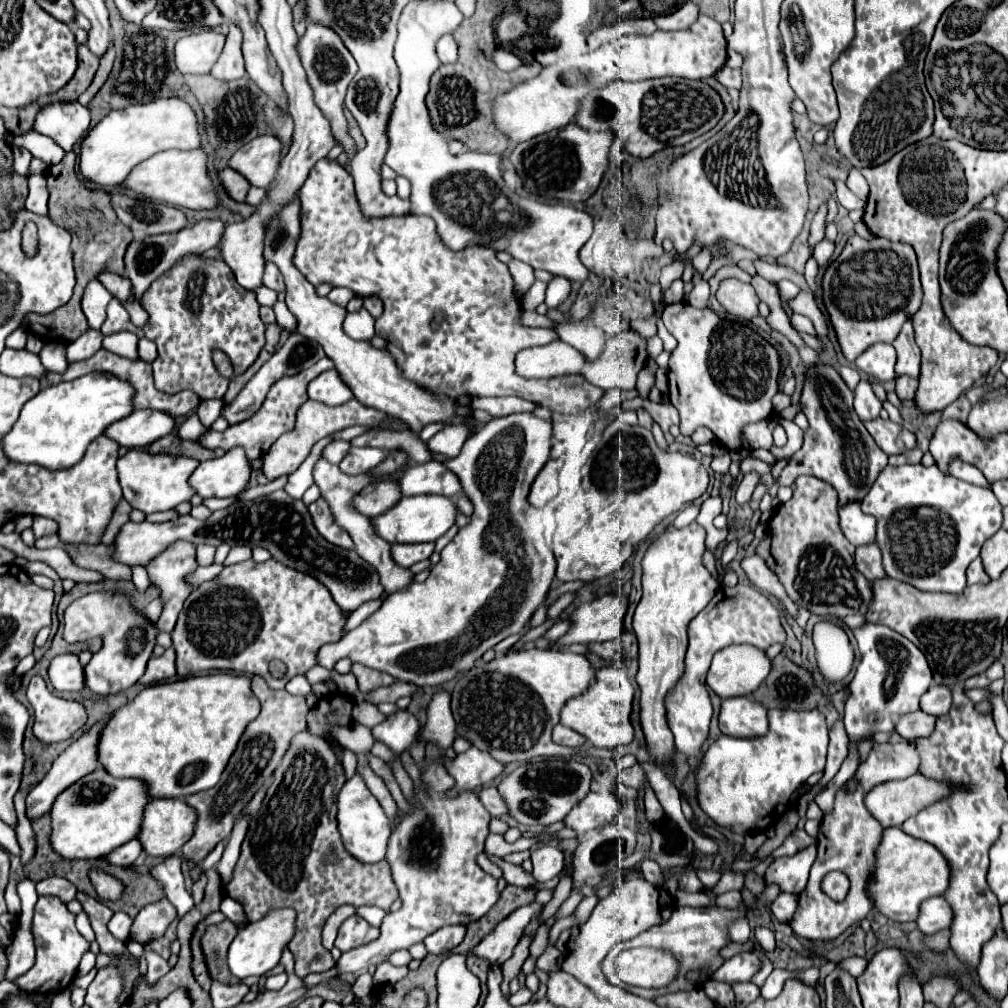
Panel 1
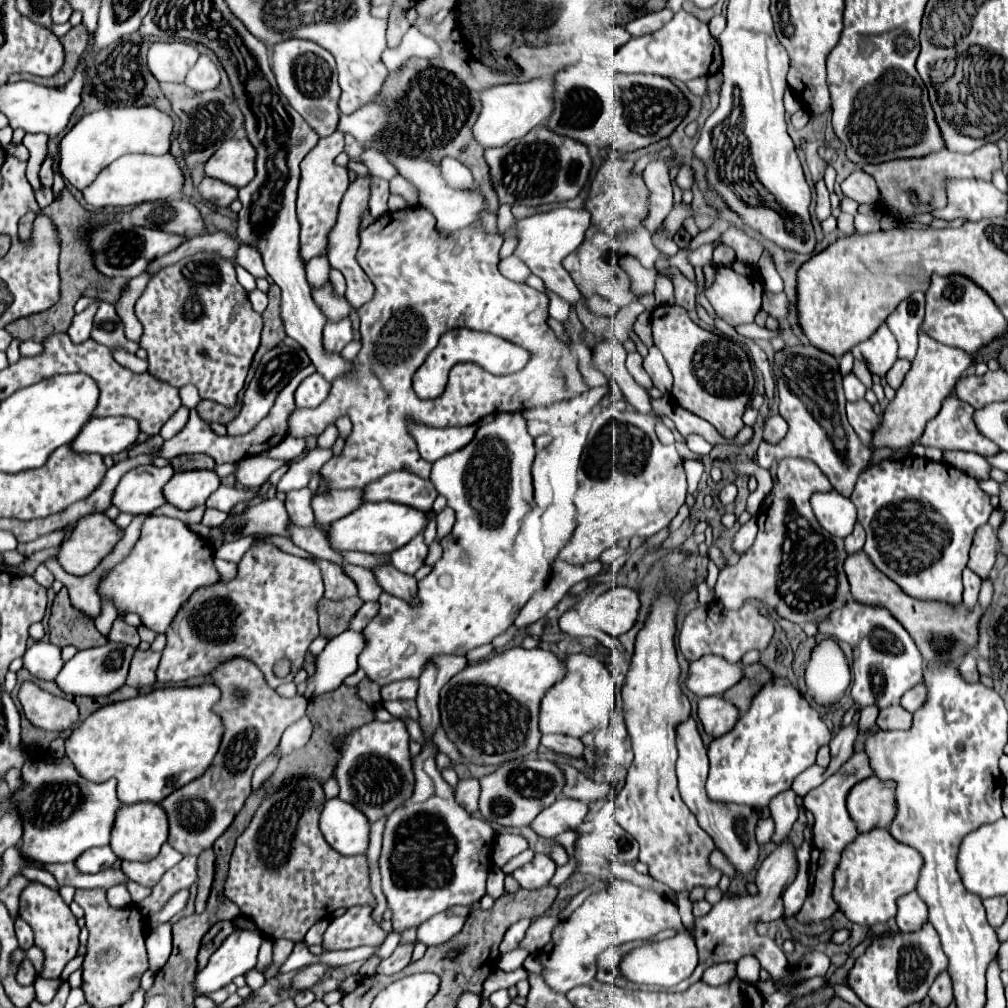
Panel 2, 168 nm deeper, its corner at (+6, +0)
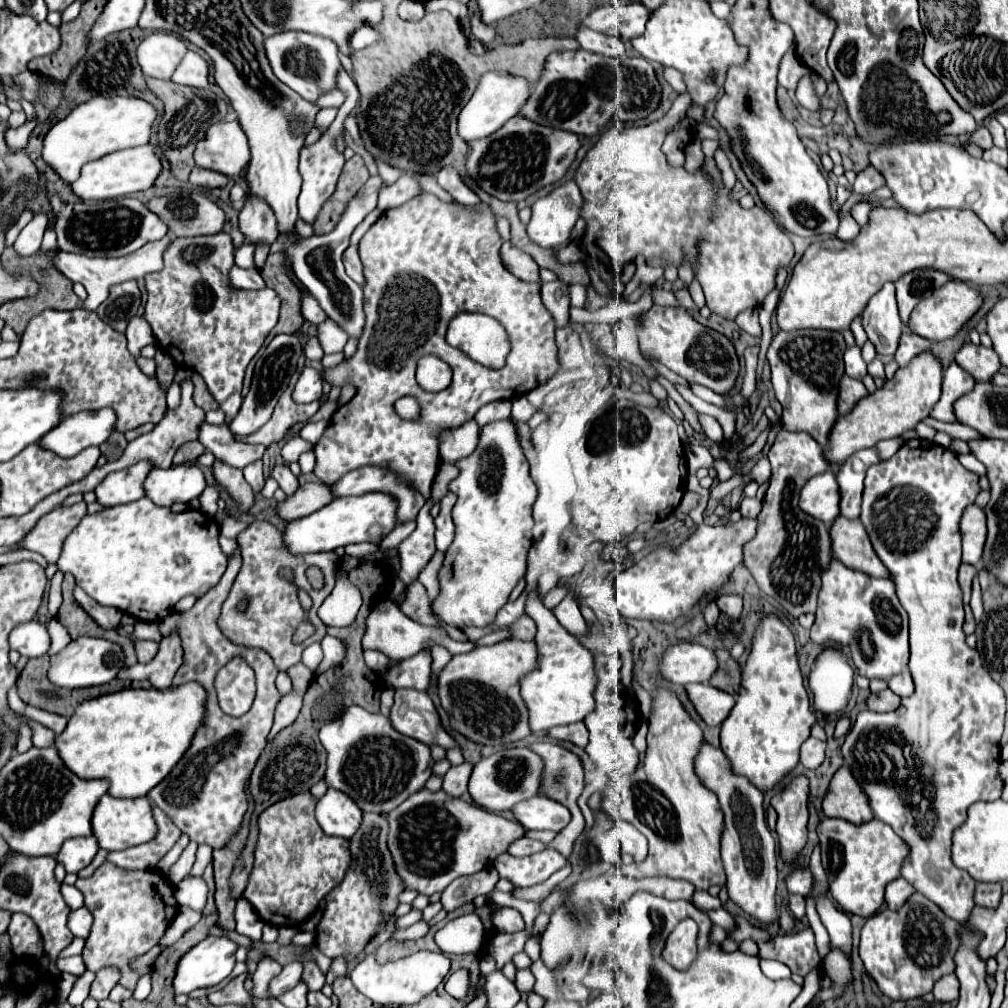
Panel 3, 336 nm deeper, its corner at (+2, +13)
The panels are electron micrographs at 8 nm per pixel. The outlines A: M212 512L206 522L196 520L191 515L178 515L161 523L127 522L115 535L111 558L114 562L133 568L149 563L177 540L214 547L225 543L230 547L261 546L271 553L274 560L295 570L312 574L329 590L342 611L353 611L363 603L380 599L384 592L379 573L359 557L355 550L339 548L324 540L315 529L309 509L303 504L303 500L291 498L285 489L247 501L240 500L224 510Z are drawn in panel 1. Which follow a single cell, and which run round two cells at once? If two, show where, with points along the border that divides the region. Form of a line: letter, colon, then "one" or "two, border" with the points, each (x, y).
A: one

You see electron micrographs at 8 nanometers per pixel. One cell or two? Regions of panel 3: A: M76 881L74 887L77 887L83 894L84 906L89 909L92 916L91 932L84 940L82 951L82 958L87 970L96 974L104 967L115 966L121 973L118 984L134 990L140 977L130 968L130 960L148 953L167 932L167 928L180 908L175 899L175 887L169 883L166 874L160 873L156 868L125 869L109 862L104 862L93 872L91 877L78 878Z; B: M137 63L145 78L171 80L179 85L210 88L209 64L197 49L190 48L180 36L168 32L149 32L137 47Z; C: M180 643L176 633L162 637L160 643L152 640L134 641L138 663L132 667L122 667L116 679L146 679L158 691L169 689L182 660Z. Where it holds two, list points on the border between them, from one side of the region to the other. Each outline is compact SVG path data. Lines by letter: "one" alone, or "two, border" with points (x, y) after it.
A: one
B: two, border (190, 48), (182, 57), (170, 79)
C: two, border (160, 643), (158, 650), (148, 662), (138, 662)

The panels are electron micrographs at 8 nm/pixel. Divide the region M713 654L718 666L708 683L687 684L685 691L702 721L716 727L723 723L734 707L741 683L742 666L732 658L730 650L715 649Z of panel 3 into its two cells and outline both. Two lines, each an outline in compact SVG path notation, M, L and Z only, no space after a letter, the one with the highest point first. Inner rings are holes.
M715 649L713 654L717 659L718 666L717 671L710 676L709 685L736 696L740 688L742 666L732 658L730 650Z
M709 682L687 684L685 691L699 717L711 727L720 726L734 707L735 696L712 687Z

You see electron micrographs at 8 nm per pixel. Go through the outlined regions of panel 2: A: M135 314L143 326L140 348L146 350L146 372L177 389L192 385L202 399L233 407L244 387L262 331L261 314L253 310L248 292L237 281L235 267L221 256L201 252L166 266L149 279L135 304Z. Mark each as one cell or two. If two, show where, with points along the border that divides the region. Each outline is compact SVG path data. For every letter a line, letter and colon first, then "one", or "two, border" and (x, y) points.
A: one

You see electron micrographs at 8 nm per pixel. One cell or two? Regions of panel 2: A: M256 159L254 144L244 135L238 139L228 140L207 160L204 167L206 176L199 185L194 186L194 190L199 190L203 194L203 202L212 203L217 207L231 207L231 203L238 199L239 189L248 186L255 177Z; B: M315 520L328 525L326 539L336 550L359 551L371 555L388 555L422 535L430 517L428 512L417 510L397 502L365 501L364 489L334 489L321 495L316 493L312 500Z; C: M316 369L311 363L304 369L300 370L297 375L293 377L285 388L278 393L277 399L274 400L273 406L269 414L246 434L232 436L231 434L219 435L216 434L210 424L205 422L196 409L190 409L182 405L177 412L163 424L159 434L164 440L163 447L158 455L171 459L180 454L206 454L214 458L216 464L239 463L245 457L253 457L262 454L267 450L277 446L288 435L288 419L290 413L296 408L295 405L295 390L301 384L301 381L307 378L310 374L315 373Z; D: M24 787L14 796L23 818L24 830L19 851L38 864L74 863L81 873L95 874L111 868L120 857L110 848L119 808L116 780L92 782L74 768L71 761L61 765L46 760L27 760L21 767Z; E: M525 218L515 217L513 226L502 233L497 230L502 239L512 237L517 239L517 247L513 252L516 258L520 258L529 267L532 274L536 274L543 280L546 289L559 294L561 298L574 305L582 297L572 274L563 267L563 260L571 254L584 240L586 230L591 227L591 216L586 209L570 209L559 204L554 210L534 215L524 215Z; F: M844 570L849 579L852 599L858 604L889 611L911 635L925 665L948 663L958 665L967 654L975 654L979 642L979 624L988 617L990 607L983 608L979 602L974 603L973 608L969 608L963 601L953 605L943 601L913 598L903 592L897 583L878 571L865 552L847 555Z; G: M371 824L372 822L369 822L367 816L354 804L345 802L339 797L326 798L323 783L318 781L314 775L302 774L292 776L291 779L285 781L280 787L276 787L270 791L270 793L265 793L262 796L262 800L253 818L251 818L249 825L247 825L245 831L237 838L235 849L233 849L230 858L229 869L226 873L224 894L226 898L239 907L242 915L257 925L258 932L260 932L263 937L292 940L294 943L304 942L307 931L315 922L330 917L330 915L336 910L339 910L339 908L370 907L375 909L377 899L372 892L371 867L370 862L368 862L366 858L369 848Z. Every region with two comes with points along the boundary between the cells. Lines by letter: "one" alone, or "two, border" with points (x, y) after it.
A: two, border (206, 175), (216, 177), (226, 183), (231, 183), (238, 189)
B: two, border (365, 502), (355, 511), (341, 516), (328, 525)
C: two, border (190, 409), (185, 425), (176, 434), (173, 434), (164, 441)
D: two, border (109, 845), (91, 847), (85, 850), (73, 862)
E: one
F: one
G: two, border (327, 798), (319, 816), (319, 829), (322, 836), (335, 850), (343, 855), (365, 855)

